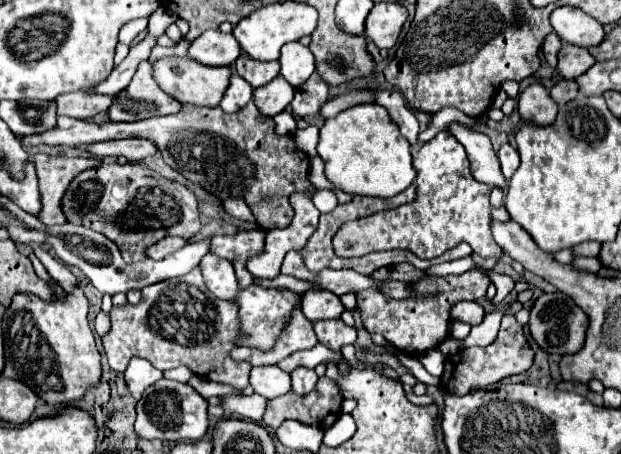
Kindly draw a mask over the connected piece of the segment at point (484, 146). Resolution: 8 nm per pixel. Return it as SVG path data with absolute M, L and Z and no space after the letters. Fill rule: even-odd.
M458 122L450 124L450 132L466 148L472 176L478 182L484 182L488 186L498 186L498 188L506 190L508 182L506 182L506 178L500 170L500 162L498 162L498 156L496 156L494 148L492 148L490 138L486 134L474 132L474 130L458 124Z

